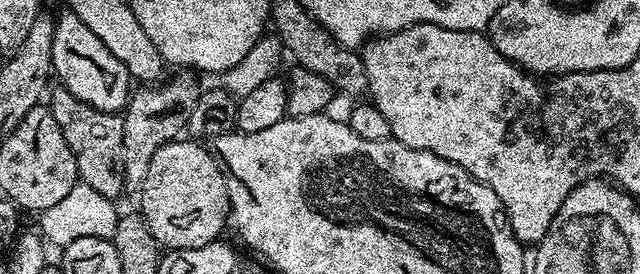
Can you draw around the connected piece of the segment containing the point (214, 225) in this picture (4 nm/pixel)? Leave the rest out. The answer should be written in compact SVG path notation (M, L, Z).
M176 138L170 140L165 146L161 146L161 150L153 154L153 162L149 162L149 171L145 174L139 194L138 211L149 226L155 241L164 249L196 248L212 244L224 235L223 227L226 224L228 227L231 203L229 202L227 177L223 175L219 161L202 143L194 139Z

